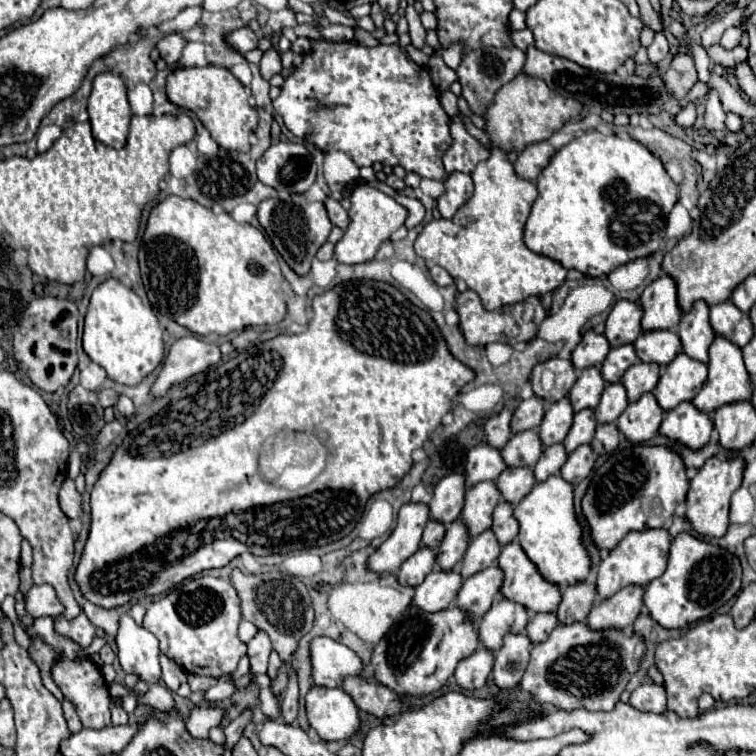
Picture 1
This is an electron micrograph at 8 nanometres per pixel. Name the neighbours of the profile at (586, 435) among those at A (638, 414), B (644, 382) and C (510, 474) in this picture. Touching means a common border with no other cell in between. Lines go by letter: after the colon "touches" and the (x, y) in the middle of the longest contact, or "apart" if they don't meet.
A: apart
B: apart
C: apart

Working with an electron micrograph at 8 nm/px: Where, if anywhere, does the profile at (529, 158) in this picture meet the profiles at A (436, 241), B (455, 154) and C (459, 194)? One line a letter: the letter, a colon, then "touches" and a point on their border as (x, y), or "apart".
A: touches (520, 177)
B: apart
C: apart

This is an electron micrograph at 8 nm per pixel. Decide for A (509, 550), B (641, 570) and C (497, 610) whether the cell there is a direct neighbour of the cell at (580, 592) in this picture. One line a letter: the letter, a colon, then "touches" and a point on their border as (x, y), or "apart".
A: touches (560, 601)
B: touches (596, 590)
C: apart

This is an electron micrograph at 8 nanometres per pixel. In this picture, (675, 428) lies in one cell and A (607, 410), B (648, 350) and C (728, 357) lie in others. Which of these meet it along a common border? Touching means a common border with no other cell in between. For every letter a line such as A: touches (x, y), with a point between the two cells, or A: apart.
A: apart
B: apart
C: touches (700, 409)

